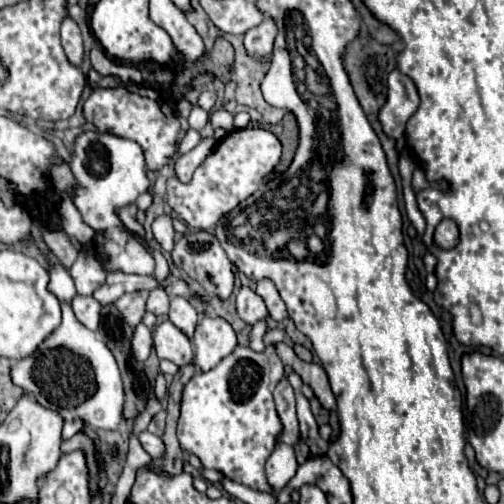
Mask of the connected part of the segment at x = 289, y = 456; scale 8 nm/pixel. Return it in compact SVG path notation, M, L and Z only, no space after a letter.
M280 442L266 462L268 482L272 484L274 492L286 486L286 482L296 474L296 468L298 468L298 462L296 462L292 446Z

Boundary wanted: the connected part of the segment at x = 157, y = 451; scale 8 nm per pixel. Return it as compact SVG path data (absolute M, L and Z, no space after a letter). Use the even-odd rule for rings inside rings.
M140 432L140 434L138 434L138 440L140 440L142 448L144 448L152 458L160 458L160 456L162 456L162 452L164 452L164 442L162 442L158 436L154 436L154 434L150 434L150 432Z

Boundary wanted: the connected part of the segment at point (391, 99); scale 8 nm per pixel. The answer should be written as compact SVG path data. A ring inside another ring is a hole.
M392 70L388 76L386 104L378 112L378 120L382 124L384 134L400 142L404 136L406 120L416 112L418 102L420 98L414 82L400 70Z

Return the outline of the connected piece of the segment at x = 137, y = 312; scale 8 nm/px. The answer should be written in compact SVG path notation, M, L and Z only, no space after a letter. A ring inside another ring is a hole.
M142 290L142 292L130 292L130 294L124 294L122 298L118 298L114 302L114 306L120 310L122 318L126 320L126 324L130 324L132 328L136 328L144 314L146 314L146 298L148 298L148 292Z

